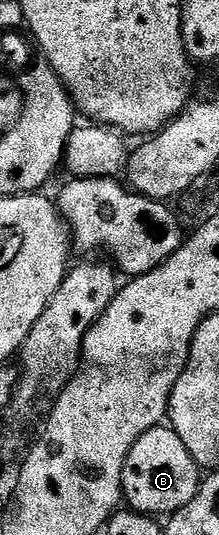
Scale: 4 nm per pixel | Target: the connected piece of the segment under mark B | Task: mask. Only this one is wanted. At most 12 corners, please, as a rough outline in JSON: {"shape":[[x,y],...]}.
{"shape":[[169,426],[130,447],[122,494],[169,517],[198,492],[198,463]]}

